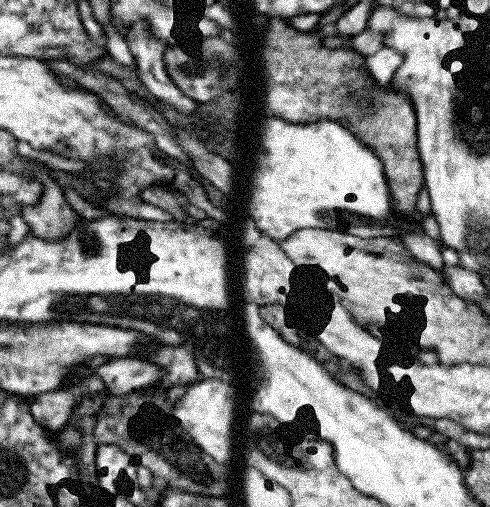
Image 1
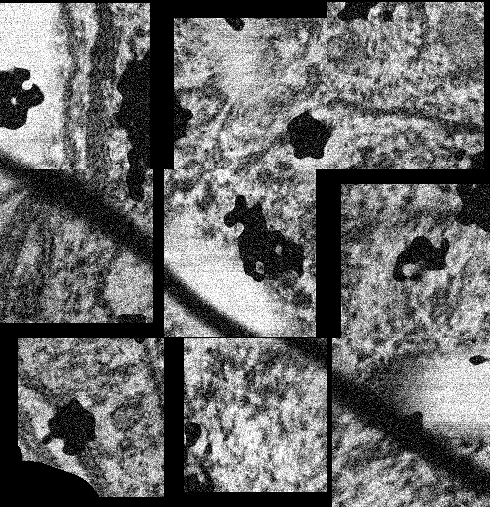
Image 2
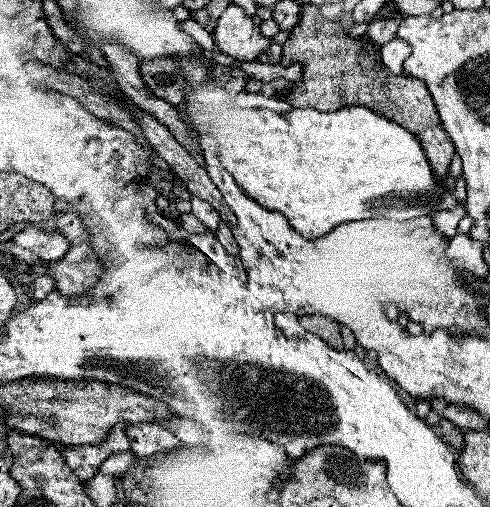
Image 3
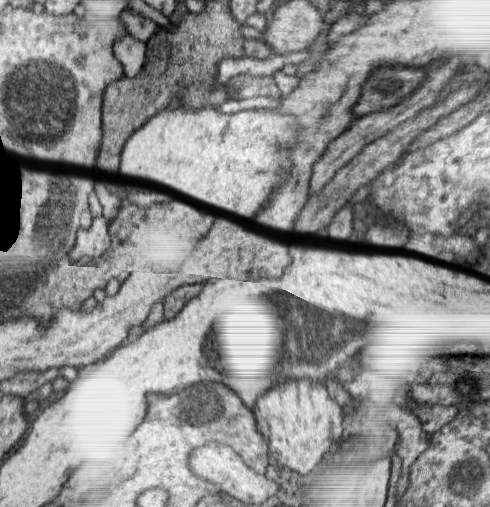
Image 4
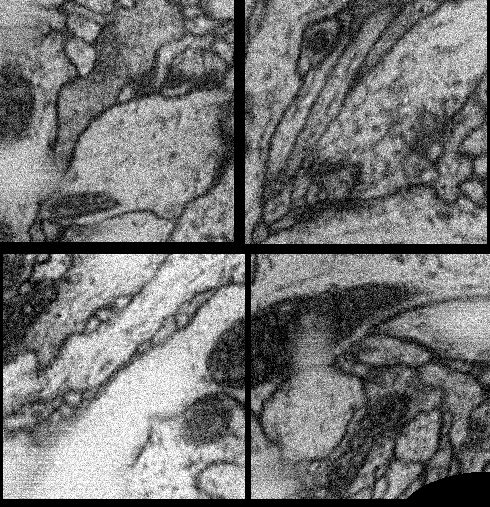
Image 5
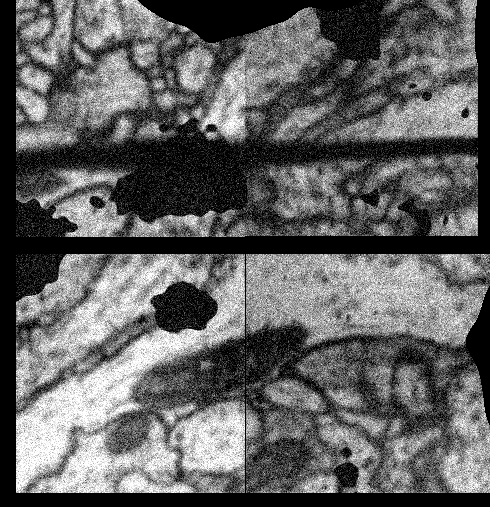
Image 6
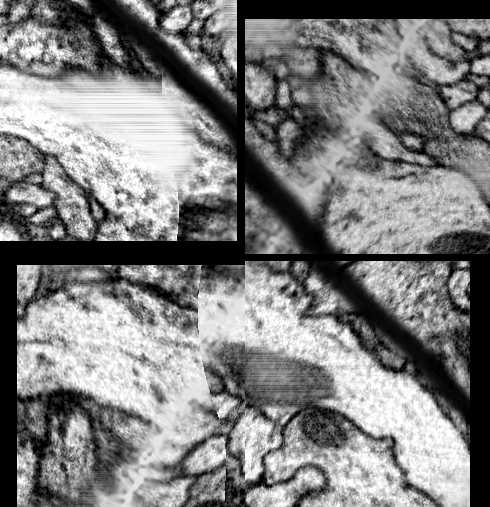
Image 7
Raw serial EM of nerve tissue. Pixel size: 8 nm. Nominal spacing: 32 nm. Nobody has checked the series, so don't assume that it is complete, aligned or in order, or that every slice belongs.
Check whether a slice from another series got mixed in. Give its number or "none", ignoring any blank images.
2

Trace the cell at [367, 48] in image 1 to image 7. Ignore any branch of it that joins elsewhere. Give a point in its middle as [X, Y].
[458, 95]

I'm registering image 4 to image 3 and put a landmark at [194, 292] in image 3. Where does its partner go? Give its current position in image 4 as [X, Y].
[378, 266]

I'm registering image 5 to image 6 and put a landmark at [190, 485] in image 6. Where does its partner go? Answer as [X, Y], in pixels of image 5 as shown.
[297, 478]

